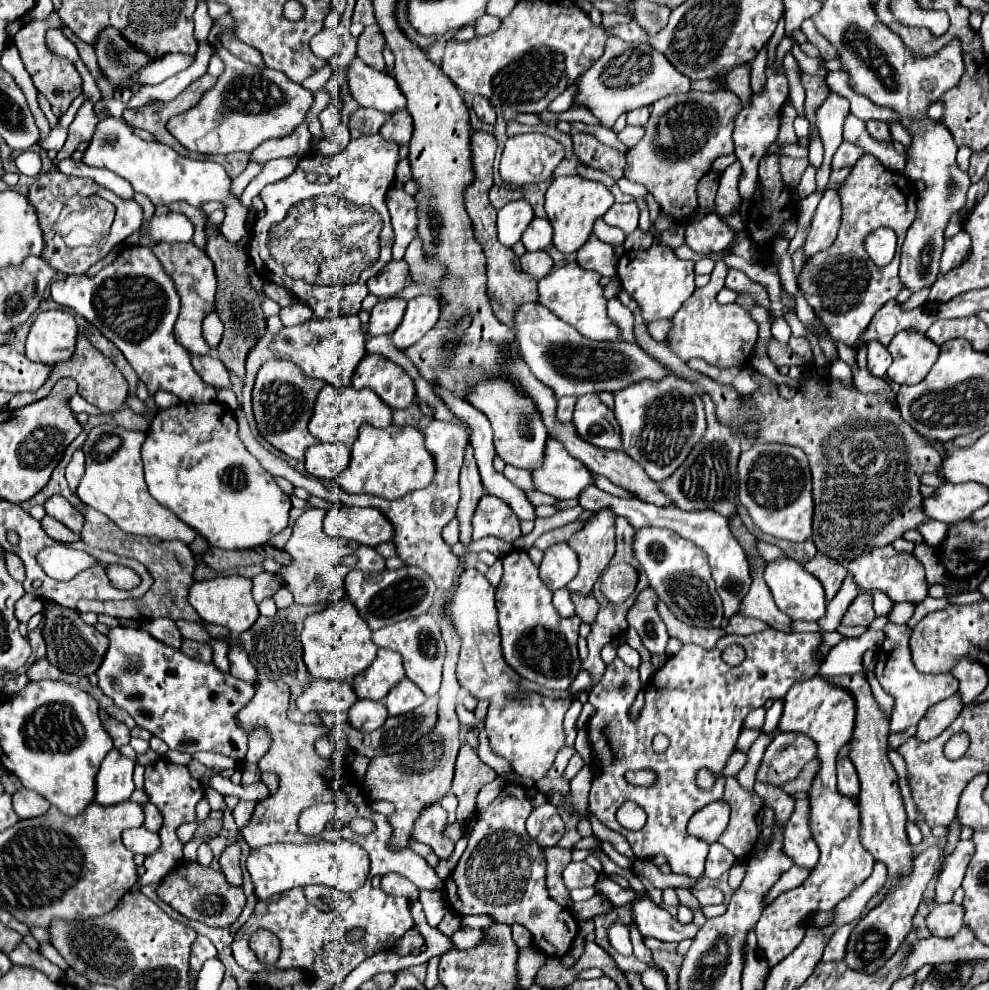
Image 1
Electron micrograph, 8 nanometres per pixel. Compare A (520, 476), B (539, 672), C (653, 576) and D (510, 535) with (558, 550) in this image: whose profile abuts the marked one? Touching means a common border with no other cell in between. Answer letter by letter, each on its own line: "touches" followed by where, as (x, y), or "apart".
A: apart
B: touches (542, 580)
C: apart
D: apart

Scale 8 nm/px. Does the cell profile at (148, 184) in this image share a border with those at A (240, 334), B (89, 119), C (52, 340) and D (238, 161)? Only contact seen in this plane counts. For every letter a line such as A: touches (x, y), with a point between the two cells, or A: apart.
A: touches (232, 240)
B: touches (95, 129)
C: apart
D: touches (221, 165)

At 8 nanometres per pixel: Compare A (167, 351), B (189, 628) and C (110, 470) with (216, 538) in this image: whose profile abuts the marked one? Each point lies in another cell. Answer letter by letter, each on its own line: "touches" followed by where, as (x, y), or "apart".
A: touches (197, 402)
B: apart
C: touches (154, 497)

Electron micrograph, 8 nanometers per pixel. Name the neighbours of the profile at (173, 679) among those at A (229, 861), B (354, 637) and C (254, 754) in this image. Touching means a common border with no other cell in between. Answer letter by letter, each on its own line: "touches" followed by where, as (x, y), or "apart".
A: apart
B: apart
C: touches (247, 745)

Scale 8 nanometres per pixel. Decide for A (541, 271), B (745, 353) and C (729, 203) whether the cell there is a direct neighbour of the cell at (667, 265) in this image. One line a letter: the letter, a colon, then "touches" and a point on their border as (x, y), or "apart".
A: apart
B: touches (683, 303)
C: apart

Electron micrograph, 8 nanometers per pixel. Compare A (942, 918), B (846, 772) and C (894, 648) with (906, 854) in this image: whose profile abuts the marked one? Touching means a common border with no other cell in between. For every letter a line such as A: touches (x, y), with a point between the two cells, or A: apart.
A: apart
B: touches (857, 774)
C: touches (889, 725)

